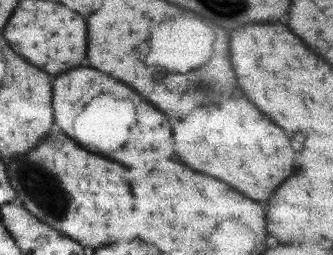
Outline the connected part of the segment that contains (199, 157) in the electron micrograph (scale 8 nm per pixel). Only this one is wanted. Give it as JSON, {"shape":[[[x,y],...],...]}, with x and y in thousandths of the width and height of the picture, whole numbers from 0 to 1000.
{"shape":[[[691,380],[637,420],[601,420],[517,498],[523,592],[565,655],[661,702],[763,788],[799,788],[877,678],[883,592],[865,537],[787,459],[733,380]]]}

